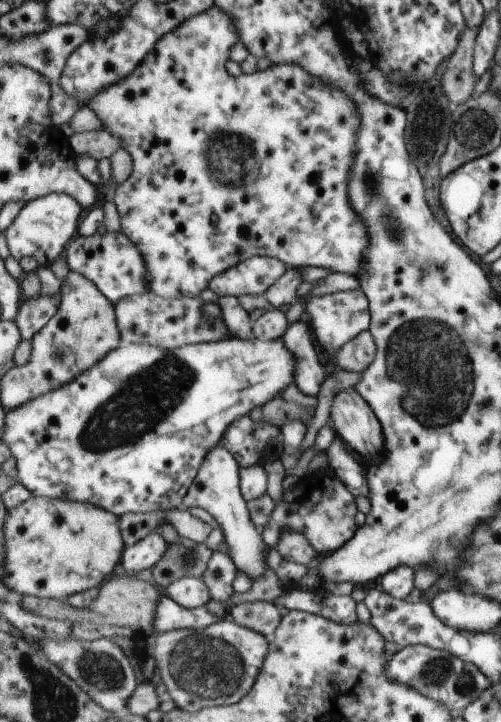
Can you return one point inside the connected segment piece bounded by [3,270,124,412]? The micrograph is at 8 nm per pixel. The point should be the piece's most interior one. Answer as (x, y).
(86, 330)

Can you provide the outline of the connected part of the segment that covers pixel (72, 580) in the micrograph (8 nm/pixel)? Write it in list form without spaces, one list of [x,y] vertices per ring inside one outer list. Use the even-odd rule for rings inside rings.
[[[33,496],[9,512],[4,582],[21,596],[71,600],[78,593],[102,587],[123,562],[128,546],[121,518],[106,508],[92,502]]]

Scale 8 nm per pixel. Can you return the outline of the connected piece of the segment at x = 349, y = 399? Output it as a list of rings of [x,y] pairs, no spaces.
[[[354,387],[340,390],[334,396],[334,402],[330,409],[330,426],[336,432],[337,438],[343,440],[347,447],[358,454],[359,460],[367,467],[372,462],[380,462],[384,456],[384,448],[387,447],[387,438],[379,417]]]

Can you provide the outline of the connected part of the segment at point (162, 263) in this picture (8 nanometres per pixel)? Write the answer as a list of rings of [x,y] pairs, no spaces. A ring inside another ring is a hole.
[[[216,5],[204,14],[198,14],[187,20],[174,32],[164,36],[138,71],[126,79],[120,80],[119,83],[104,88],[90,102],[90,106],[104,120],[106,129],[124,140],[124,147],[131,152],[134,158],[134,174],[117,188],[115,201],[123,218],[123,231],[140,248],[140,252],[144,254],[146,264],[148,264],[146,284],[148,284],[149,290],[169,299],[200,297],[202,292],[211,288],[212,281],[216,280],[219,274],[228,272],[241,262],[256,256],[278,258],[296,268],[300,268],[300,266],[324,268],[324,270],[330,270],[331,273],[348,274],[357,279],[367,271],[365,253],[371,237],[368,236],[367,222],[356,212],[349,195],[351,174],[357,159],[359,127],[361,126],[359,106],[342,88],[336,88],[335,85],[328,86],[327,81],[322,80],[320,76],[314,76],[312,72],[308,72],[308,68],[302,68],[300,64],[274,64],[256,74],[234,76],[228,68],[228,63],[232,59],[232,48],[241,40],[238,26],[236,26],[236,16],[232,16],[232,12],[224,12],[220,6]],[[252,144],[256,144],[258,150],[254,150]],[[210,162],[212,162],[214,176],[226,184],[212,178]]]

